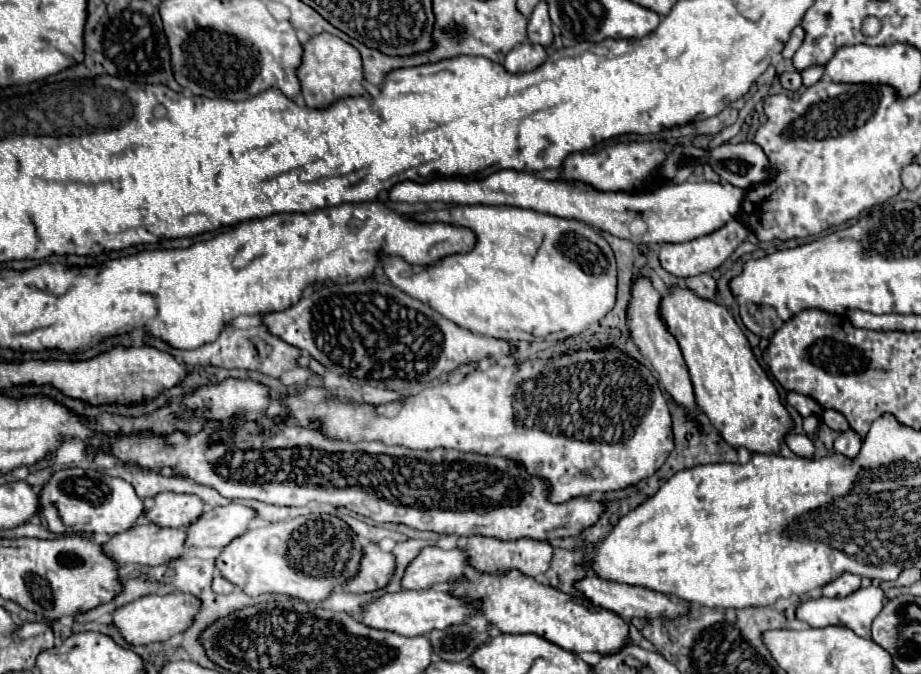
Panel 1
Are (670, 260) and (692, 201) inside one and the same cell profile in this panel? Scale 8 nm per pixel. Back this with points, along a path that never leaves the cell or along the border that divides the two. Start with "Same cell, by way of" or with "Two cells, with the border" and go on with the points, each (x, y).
Two cells, with the border (658, 246), (663, 243), (691, 241), (691, 239), (703, 237), (703, 235), (709, 235), (709, 233), (713, 233), (713, 231), (720, 229), (727, 223)

